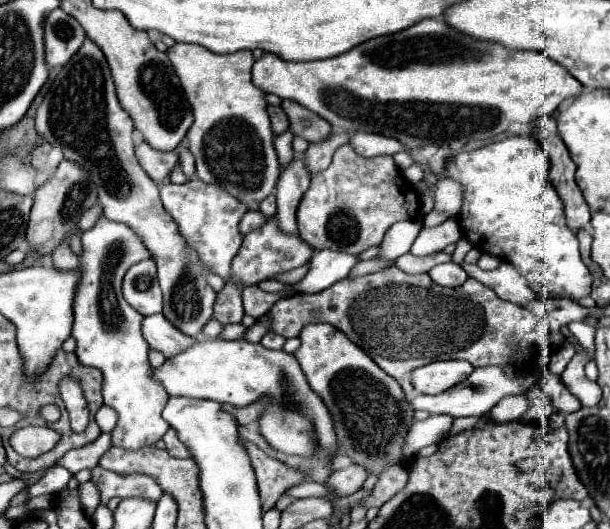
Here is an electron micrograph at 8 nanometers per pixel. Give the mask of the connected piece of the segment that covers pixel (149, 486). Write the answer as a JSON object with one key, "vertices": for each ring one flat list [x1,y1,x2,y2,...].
{"vertices":[[102,466,92,468,90,482,96,484,100,492,100,504,102,496,142,496,150,500,158,500,162,496,162,488,158,482,148,474,114,474,112,470,104,470]]}

